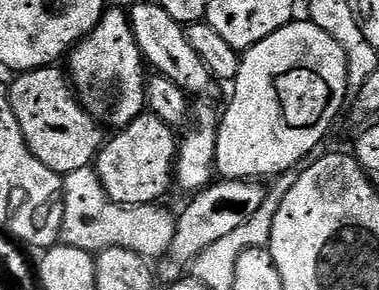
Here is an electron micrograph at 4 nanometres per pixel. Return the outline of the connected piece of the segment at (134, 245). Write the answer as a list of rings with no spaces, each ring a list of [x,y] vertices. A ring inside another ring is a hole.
[[[93,167],[65,173],[62,182],[64,194],[64,222],[62,240],[80,250],[93,254],[105,248],[123,248],[147,258],[160,258],[172,242],[176,223],[173,215],[152,204],[117,204],[106,197],[104,186]]]

